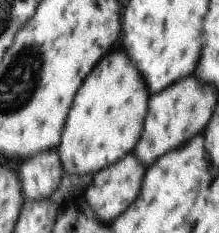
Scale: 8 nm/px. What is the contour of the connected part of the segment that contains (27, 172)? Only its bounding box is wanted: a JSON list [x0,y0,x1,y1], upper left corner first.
[20,149,66,201]

